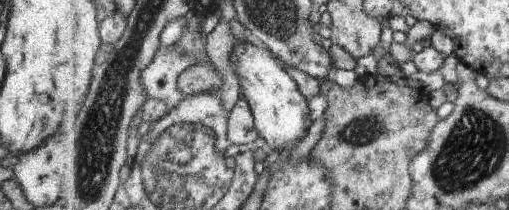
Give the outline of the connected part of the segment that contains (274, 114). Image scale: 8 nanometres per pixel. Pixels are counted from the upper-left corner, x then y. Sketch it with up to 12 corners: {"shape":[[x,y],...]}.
{"shape":[[236,41],[231,69],[266,149],[304,137],[312,119],[268,47]]}

